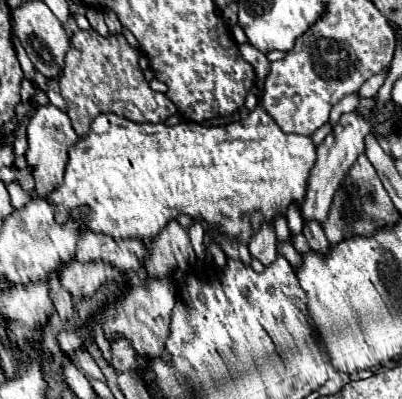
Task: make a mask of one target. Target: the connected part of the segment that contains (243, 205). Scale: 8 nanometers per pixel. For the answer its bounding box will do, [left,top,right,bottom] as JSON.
[49,106,315,244]

